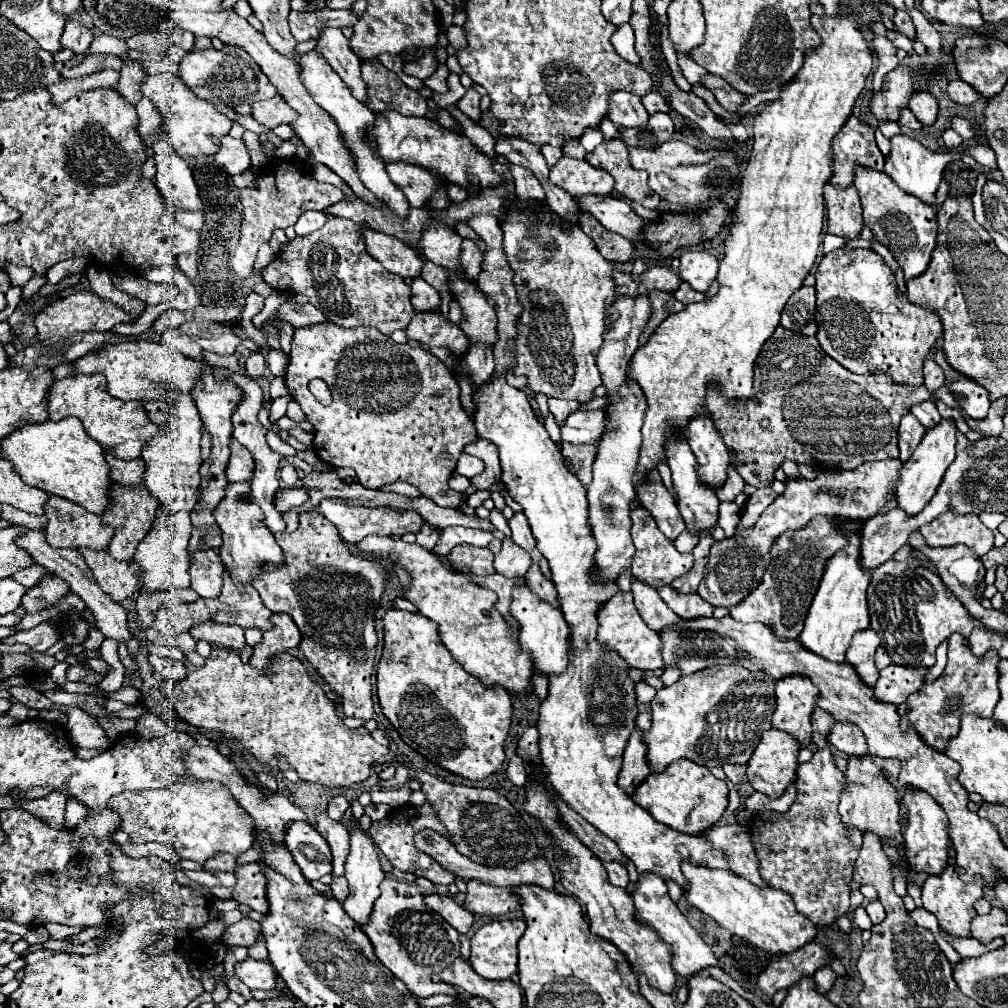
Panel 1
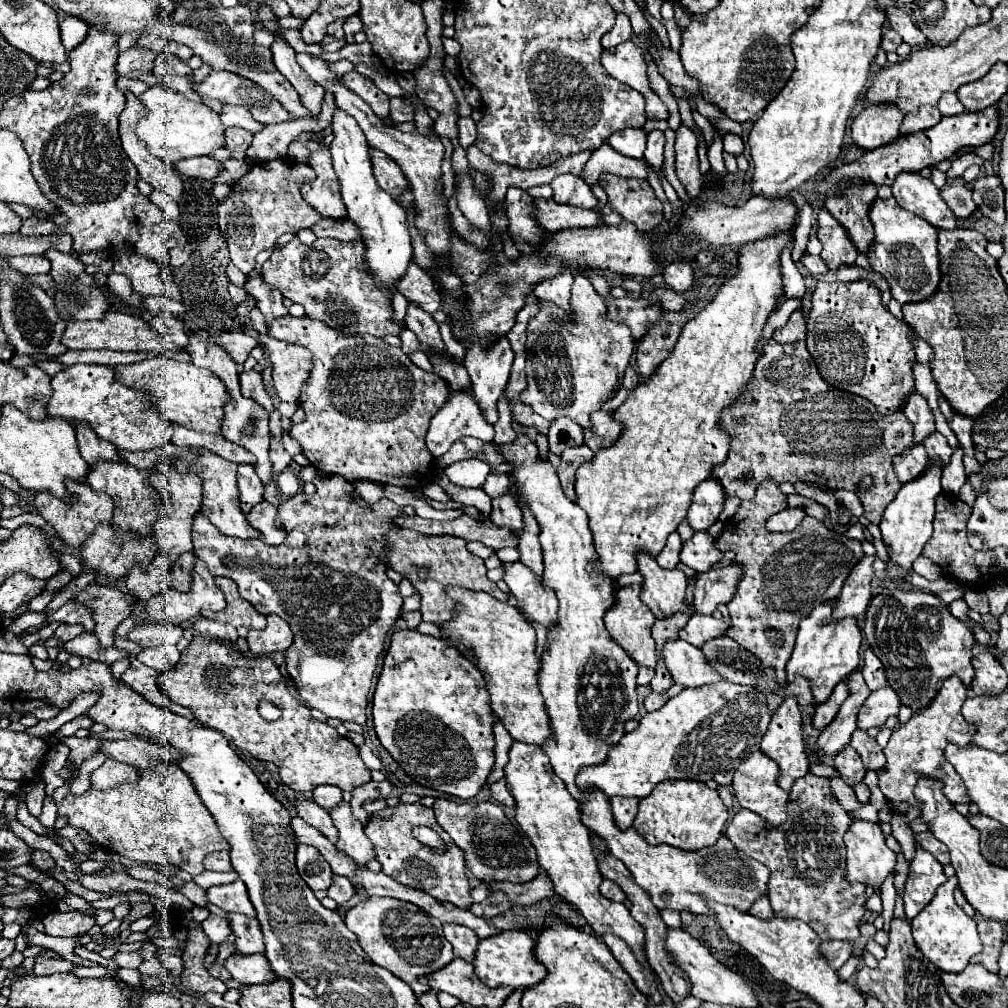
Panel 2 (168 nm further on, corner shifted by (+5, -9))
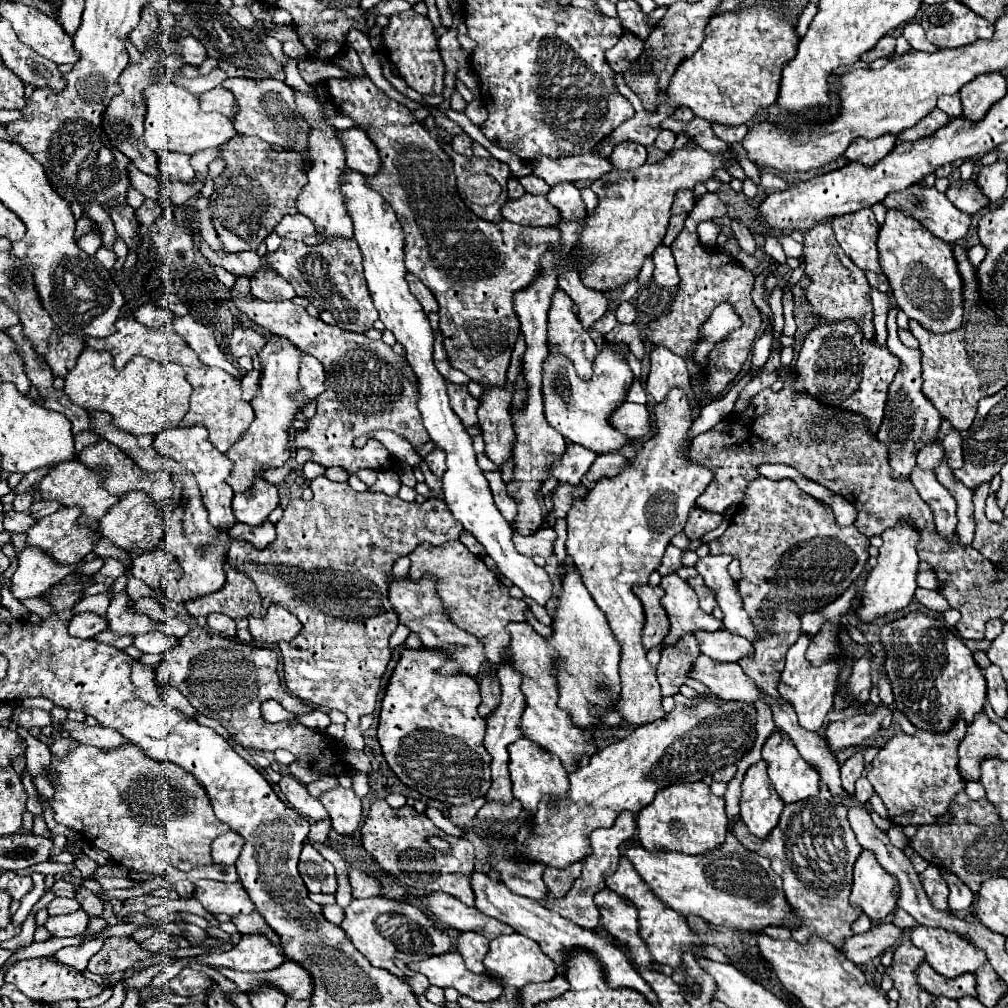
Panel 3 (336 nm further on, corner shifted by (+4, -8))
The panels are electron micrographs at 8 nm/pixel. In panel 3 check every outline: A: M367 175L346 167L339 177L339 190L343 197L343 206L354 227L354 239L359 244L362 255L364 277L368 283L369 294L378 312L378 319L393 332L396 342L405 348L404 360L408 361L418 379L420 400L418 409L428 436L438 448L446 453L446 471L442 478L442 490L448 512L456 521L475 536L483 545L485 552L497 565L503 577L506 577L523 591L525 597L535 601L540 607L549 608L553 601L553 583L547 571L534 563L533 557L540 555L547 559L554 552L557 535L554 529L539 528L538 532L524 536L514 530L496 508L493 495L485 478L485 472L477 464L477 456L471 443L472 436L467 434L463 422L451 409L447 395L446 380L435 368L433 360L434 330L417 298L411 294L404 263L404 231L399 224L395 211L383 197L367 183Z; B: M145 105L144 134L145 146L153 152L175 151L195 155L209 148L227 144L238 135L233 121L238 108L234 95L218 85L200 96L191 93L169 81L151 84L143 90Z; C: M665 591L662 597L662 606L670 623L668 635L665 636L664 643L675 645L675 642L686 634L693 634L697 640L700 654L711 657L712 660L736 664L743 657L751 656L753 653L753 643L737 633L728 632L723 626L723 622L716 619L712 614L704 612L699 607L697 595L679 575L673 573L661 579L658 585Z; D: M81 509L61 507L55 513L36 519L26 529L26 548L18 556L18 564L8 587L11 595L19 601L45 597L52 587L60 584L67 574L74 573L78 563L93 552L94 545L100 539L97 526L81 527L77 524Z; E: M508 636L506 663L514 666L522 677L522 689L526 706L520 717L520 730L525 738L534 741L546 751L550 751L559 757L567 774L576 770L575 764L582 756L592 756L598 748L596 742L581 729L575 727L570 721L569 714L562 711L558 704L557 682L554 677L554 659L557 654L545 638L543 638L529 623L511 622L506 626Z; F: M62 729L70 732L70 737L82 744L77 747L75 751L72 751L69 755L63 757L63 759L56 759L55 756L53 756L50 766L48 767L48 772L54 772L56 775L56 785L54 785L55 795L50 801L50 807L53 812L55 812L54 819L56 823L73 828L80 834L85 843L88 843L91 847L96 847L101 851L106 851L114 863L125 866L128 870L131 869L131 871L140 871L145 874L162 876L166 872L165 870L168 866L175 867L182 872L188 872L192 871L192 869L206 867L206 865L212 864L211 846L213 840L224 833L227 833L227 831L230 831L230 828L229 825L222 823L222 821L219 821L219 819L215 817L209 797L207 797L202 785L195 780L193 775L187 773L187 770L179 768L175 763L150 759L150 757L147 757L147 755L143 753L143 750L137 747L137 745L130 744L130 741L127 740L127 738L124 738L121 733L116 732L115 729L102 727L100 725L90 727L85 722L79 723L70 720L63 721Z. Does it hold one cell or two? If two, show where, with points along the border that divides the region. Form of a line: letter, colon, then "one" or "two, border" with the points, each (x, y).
A: two, border (514, 530), (511, 534), (512, 544), (521, 554), (532, 558)
B: two, border (199, 96), (199, 104), (203, 110), (220, 112), (232, 121)
C: two, border (723, 628), (717, 628), (714, 631), (698, 630), (692, 633)
D: two, border (26, 547), (39, 548), (59, 564), (76, 564)
E: one
F: two, border (82, 744), (92, 744), (103, 750), (111, 750), (122, 744), (129, 744)

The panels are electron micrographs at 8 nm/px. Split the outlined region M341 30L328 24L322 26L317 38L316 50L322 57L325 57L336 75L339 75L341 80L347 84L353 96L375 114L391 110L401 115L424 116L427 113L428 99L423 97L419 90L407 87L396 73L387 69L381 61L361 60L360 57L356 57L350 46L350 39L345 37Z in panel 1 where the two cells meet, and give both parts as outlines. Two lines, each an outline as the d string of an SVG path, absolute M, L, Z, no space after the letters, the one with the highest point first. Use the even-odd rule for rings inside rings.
M325 24L320 28L316 50L341 77L353 96L361 103L366 103L366 88L361 80L360 57L356 57L350 46L350 39L343 35L342 29Z
M377 59L362 60L361 80L366 88L366 107L378 114L391 110L401 115L424 116L427 98L419 90L407 87L401 79Z

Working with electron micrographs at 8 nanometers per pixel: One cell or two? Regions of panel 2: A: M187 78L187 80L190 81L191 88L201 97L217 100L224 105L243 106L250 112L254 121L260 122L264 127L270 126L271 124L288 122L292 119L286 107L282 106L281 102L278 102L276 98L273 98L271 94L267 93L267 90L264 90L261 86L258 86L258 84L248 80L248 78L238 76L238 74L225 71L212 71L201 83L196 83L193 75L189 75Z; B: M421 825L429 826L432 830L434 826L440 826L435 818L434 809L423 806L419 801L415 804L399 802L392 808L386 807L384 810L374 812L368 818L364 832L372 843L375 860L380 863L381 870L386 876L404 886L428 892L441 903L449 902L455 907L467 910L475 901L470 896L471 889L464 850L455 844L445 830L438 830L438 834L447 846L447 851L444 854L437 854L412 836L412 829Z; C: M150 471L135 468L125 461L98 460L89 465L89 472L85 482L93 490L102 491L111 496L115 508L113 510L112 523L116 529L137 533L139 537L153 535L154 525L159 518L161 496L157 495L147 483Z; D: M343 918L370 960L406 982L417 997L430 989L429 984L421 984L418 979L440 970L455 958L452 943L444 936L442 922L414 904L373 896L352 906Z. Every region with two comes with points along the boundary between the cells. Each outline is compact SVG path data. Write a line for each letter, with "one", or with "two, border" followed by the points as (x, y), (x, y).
A: one
B: one
C: one
D: one

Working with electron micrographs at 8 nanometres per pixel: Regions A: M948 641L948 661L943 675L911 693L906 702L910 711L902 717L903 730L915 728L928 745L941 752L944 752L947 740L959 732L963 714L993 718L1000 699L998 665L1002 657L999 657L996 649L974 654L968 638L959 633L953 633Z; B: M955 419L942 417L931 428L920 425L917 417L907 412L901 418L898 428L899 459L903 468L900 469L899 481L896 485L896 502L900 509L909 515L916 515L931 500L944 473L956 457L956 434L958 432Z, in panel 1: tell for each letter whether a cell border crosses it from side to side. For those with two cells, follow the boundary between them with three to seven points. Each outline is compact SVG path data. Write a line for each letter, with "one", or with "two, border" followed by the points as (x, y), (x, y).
A: one
B: two, border (926, 429), (915, 447), (904, 464)

